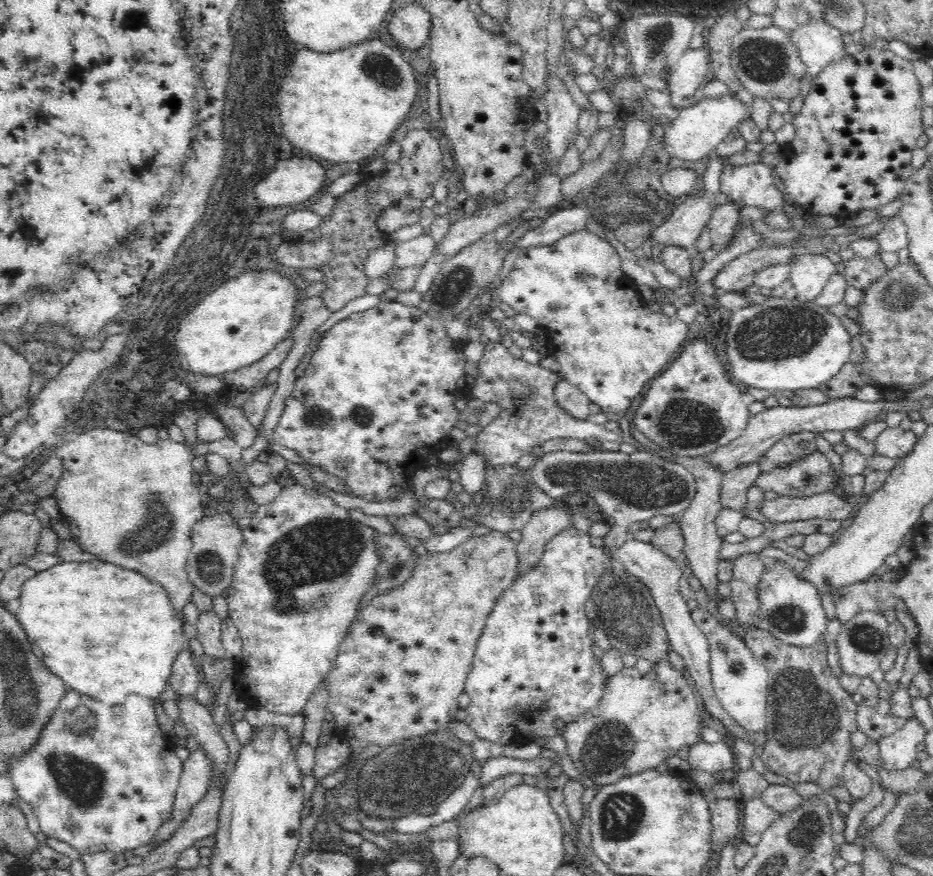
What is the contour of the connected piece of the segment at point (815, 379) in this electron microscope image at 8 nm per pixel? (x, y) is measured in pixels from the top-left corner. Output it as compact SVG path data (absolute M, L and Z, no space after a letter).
M769 297L762 304L748 305L733 311L726 335L726 356L730 370L729 376L735 384L742 382L747 387L776 391L800 391L818 388L823 382L834 378L844 363L850 361L850 333L846 331L840 317L832 314L826 307L800 298L786 299Z

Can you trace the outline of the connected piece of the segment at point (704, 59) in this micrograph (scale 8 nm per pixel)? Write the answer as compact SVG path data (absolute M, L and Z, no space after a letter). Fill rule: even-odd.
M689 48L673 64L672 69L667 81L670 96L674 96L677 101L687 100L696 94L696 90L702 89L702 82L708 80L706 78L710 71L708 49Z

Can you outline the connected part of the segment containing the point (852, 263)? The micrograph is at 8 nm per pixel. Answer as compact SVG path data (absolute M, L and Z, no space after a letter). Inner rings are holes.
M879 255L870 258L854 257L844 262L846 268L843 273L848 285L864 290L878 280L887 271Z

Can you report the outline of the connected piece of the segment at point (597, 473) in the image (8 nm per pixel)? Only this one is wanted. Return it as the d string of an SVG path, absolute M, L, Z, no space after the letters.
M600 449L548 452L543 453L534 466L524 471L528 479L532 479L536 486L555 500L573 489L592 496L611 522L610 531L600 540L606 544L607 551L619 547L625 541L633 522L650 520L658 514L679 517L690 506L697 491L694 475L686 468L672 461L664 461L652 455L648 449L631 454Z

